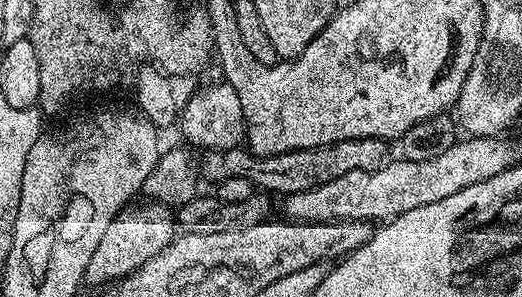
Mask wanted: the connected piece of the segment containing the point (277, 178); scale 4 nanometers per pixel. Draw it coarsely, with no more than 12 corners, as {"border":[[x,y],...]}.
{"border":[[377,137],[256,157],[208,149],[200,178],[244,177],[268,195],[320,187],[389,157]]}

